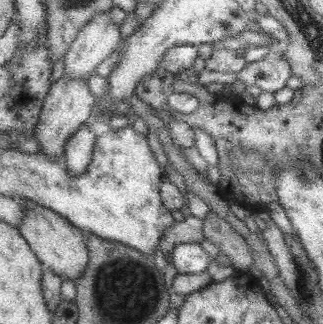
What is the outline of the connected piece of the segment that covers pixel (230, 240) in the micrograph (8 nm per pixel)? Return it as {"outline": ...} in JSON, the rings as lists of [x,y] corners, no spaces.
{"outline":[[[209,212],[202,221],[202,232],[204,240],[220,247],[219,254],[229,257],[233,269],[247,271],[253,267],[251,248],[248,248],[244,237],[231,229],[226,221]]]}

